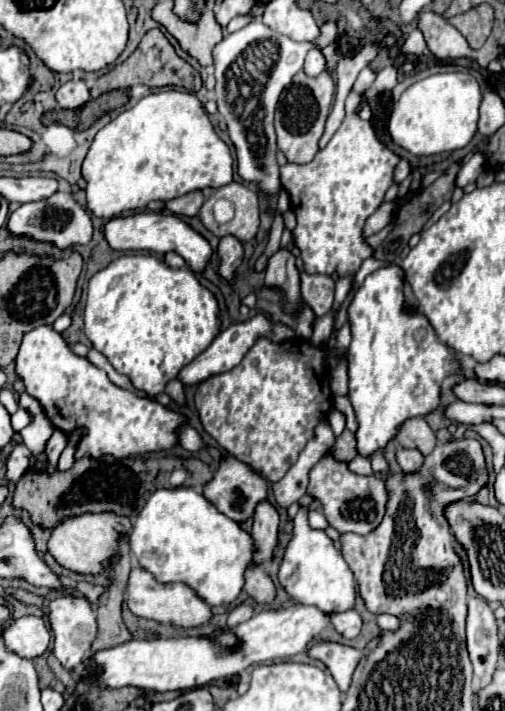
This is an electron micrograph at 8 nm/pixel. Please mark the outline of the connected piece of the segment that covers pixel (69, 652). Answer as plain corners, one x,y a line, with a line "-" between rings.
59,596
49,604
49,614
47,614
51,632
55,636
55,646
53,654
61,662
65,670
73,670
89,652
91,642
97,636
97,622
95,622
95,612
91,610
89,602
85,598
75,598
75,596

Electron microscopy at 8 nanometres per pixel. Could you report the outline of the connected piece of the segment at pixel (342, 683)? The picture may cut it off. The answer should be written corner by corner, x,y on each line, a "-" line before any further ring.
319,642
309,650
309,656
315,660
321,660
331,676
335,678
341,692
347,692
351,684
351,676
357,668
357,662
361,660
363,652
351,646
335,644
335,642

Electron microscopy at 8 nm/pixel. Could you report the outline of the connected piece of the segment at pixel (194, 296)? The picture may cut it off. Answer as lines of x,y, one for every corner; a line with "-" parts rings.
124,254
121,258
117,258
115,262
111,262
105,270
97,272
91,280
89,280
89,290
87,290
87,306
85,306
85,334
87,338
93,342
93,348
99,350
101,354
105,354
109,358
109,362
115,366
115,370
119,370
121,374
127,374
133,388
147,392
149,396
157,396
163,392
165,384
169,382
169,378
175,378
179,374
181,368
185,368
191,360
195,360
217,336
219,332
219,308
217,308
217,300
215,296
199,284
199,280
195,278
195,274
189,268
171,268
167,266
163,260
159,260
153,254

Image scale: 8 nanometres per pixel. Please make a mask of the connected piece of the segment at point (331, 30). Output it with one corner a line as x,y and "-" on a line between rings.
325,22
321,26
321,36
315,40
317,46
327,46
333,42
333,38
337,36
337,24
335,22

